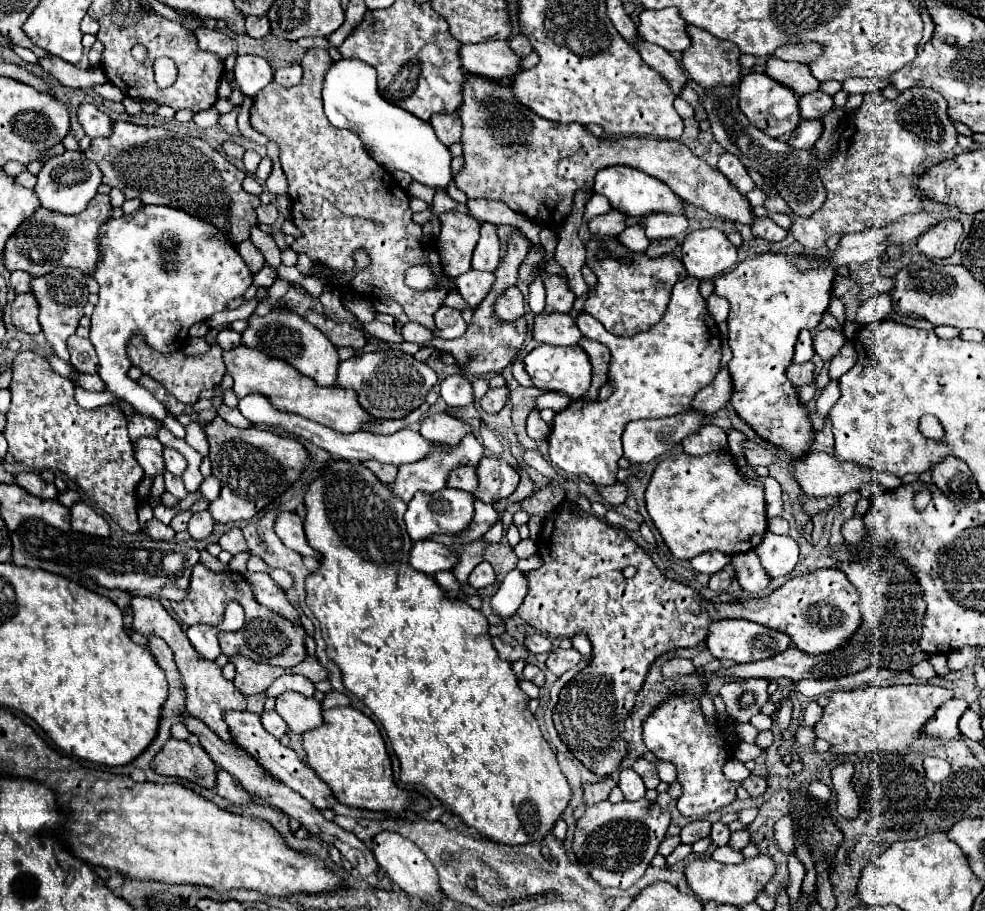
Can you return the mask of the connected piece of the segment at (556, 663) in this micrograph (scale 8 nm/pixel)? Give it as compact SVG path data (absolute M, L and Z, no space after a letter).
M554 649L554 651L550 651L550 655L548 655L548 659L546 659L546 667L554 673L554 675L564 675L566 671L570 671L572 667L576 667L578 663L580 663L580 659L582 659L582 655L576 651L576 649L568 649L568 651L564 651L564 649Z

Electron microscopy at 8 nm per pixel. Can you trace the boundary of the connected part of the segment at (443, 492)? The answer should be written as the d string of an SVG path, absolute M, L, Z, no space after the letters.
M440 489L432 495L422 491L416 493L408 503L408 511L404 515L408 535L412 537L412 541L424 541L432 535L462 535L472 525L474 501L476 497L472 493L460 489Z

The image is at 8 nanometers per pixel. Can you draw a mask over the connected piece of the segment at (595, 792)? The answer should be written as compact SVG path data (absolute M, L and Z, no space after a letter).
M610 777L602 779L598 783L586 783L584 785L584 803L592 805L598 801L604 801L608 797L608 793L612 791L612 787L616 787L616 783Z

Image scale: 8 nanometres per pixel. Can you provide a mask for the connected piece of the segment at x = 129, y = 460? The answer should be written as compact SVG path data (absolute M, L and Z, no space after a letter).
M32 351L16 355L8 389L12 405L4 437L14 459L30 469L62 471L124 531L136 533L136 487L142 481L142 467L134 457L122 409L118 405L82 409L74 399L72 381L56 375L50 363Z

